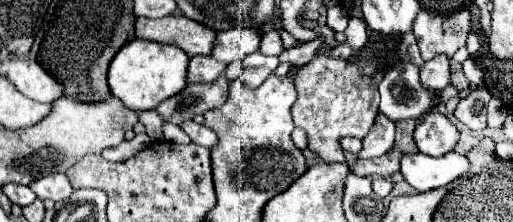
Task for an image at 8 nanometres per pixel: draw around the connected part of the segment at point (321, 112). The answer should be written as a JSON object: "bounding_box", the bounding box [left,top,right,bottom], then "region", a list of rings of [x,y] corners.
{"bounding_box":[289,45,391,163],"region":[[[321,45],[317,49],[317,53],[313,55],[313,59],[305,65],[291,65],[289,75],[293,77],[293,85],[299,93],[291,113],[293,113],[293,121],[297,127],[301,127],[307,133],[307,147],[328,163],[345,162],[339,141],[343,137],[357,137],[357,139],[365,139],[367,133],[371,131],[371,127],[375,125],[375,117],[379,115],[379,95],[377,95],[377,87],[381,83],[381,79],[385,77],[385,73],[391,69],[387,63],[373,59],[373,61],[355,61],[355,59],[339,59],[339,57],[331,57],[329,55],[331,47],[329,45]]]}

